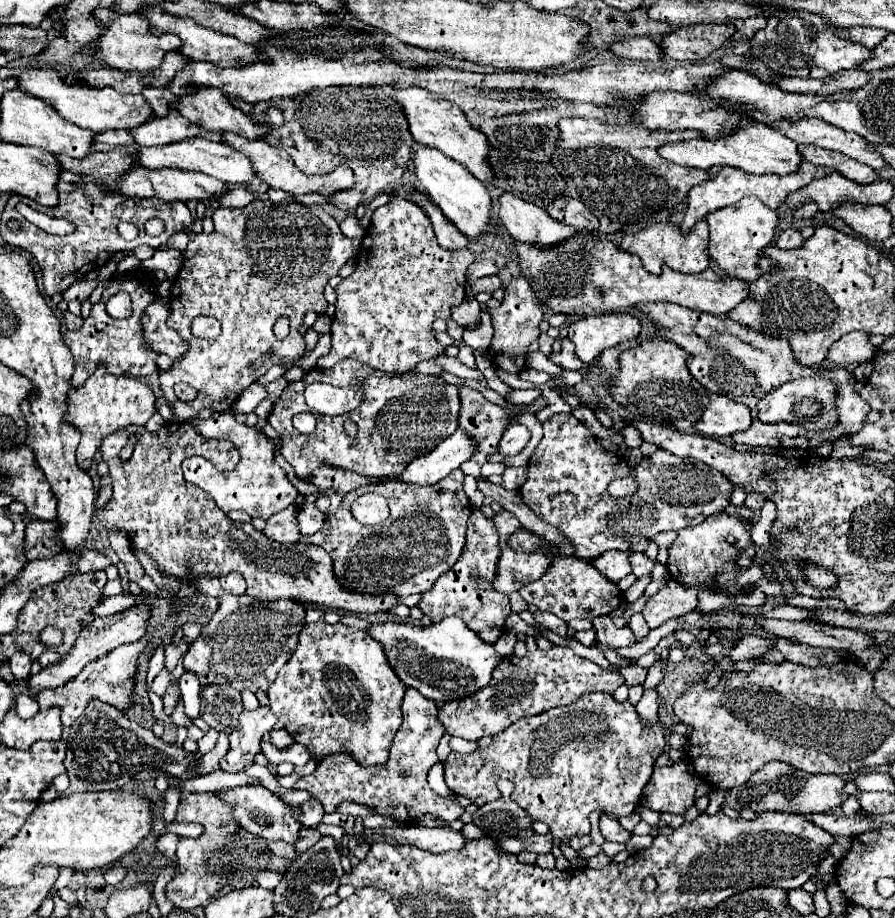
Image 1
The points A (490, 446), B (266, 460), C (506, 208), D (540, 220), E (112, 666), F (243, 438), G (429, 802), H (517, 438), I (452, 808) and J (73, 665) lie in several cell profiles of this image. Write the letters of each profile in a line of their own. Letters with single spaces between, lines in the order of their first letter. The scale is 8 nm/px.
A
B F
C D
E
G I
H
J

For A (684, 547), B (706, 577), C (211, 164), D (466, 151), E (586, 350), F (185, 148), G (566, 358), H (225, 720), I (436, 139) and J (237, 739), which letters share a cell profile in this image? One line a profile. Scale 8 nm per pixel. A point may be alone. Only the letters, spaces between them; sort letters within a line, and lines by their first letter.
A B
C F
D I
E
G
H
J

